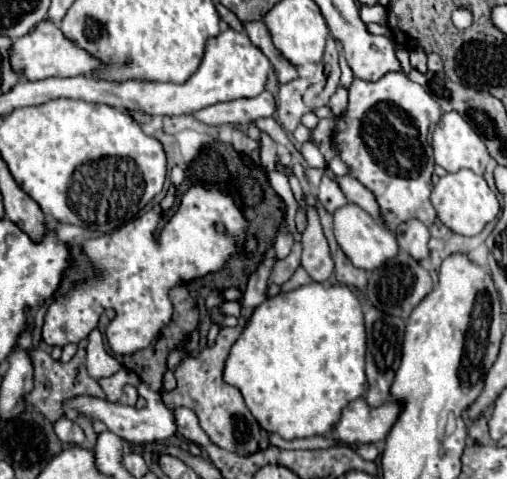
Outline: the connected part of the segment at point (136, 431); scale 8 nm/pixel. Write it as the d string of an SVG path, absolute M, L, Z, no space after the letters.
M146 383L138 385L138 393L146 399L146 407L144 409L136 409L136 407L128 407L122 403L112 403L108 399L100 399L100 397L92 397L92 395L76 395L68 401L64 401L64 407L78 411L80 415L88 417L88 419L98 419L102 421L110 431L114 431L116 435L120 435L122 439L130 441L130 443L150 443L150 441L166 441L170 437L176 435L176 419L174 419L174 411L170 411L164 401L162 395L158 391L152 391Z

